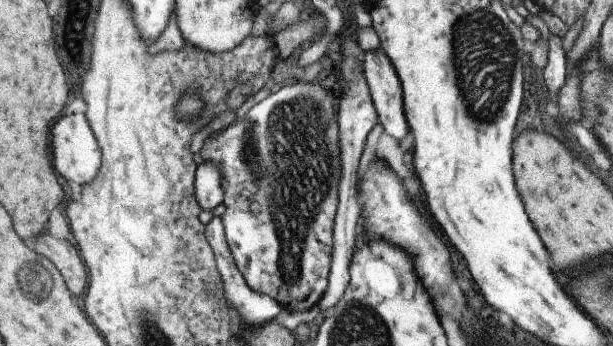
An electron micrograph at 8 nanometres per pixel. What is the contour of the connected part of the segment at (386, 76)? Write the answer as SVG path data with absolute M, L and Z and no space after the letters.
M376 50L376 52L366 52L362 66L366 68L364 78L384 132L396 140L406 138L408 124L402 114L400 82L390 62L382 52Z

